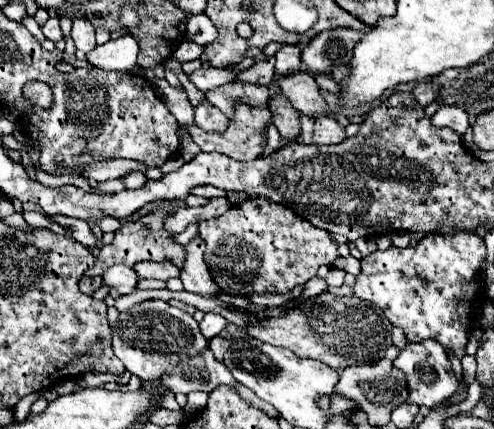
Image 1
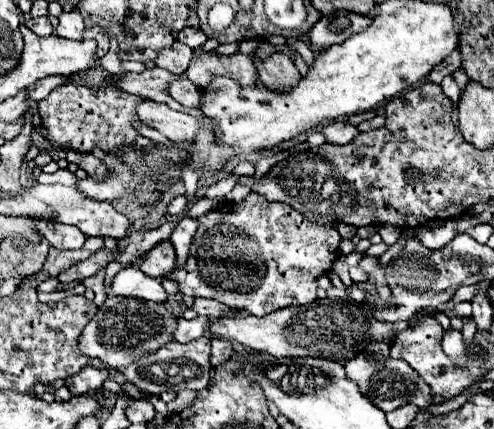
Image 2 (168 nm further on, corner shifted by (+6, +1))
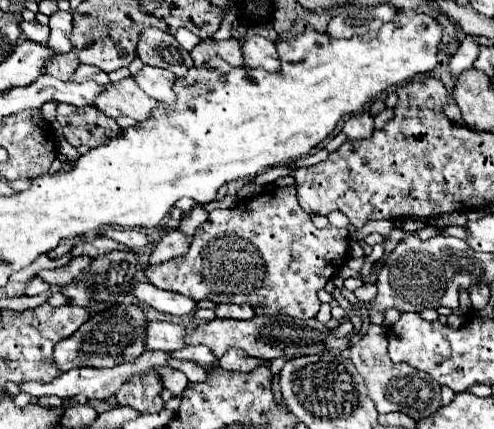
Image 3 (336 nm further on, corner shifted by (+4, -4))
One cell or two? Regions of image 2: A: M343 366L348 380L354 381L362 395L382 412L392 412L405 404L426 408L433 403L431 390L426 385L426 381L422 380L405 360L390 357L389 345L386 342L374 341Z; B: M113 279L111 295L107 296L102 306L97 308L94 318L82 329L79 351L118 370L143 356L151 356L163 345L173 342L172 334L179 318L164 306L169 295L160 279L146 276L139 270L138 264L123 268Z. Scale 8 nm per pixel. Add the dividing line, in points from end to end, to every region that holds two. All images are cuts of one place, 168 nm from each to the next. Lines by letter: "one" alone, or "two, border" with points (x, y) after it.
A: one
B: two, border (111, 294), (127, 295), (163, 303)

